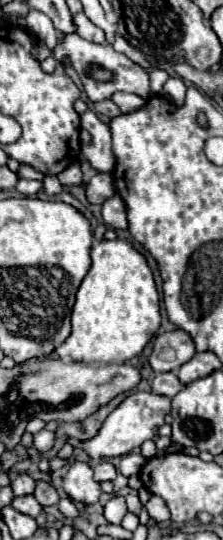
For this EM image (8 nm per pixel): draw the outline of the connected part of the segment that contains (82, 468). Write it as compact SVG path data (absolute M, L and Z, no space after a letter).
M71 463L67 475L63 477L63 489L75 503L91 505L101 497L101 485L93 479L93 469L87 463Z

